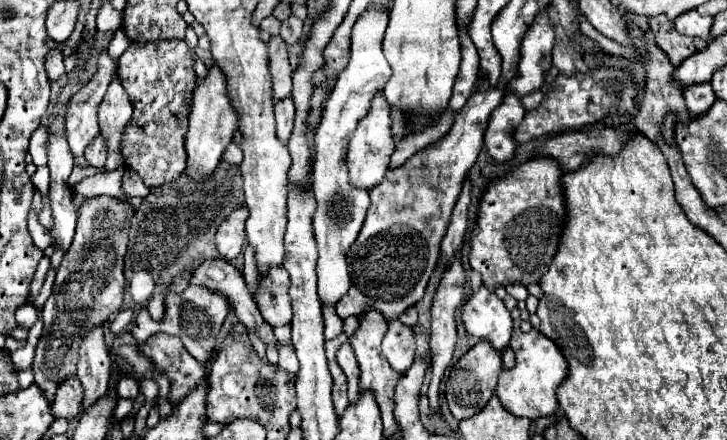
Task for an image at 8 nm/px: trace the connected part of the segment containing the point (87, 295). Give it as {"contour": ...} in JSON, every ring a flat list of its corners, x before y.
{"contour":[[94,196,84,200,80,206,72,246,64,254,52,286,52,294,44,304,44,328,36,346,36,358,32,362,34,382,50,404,54,402,58,386,66,378,76,376,78,348,82,338,86,338,94,326,108,322,110,316,114,316,122,306,126,286,122,268,128,244,128,224,132,216,132,204,114,196]]}

